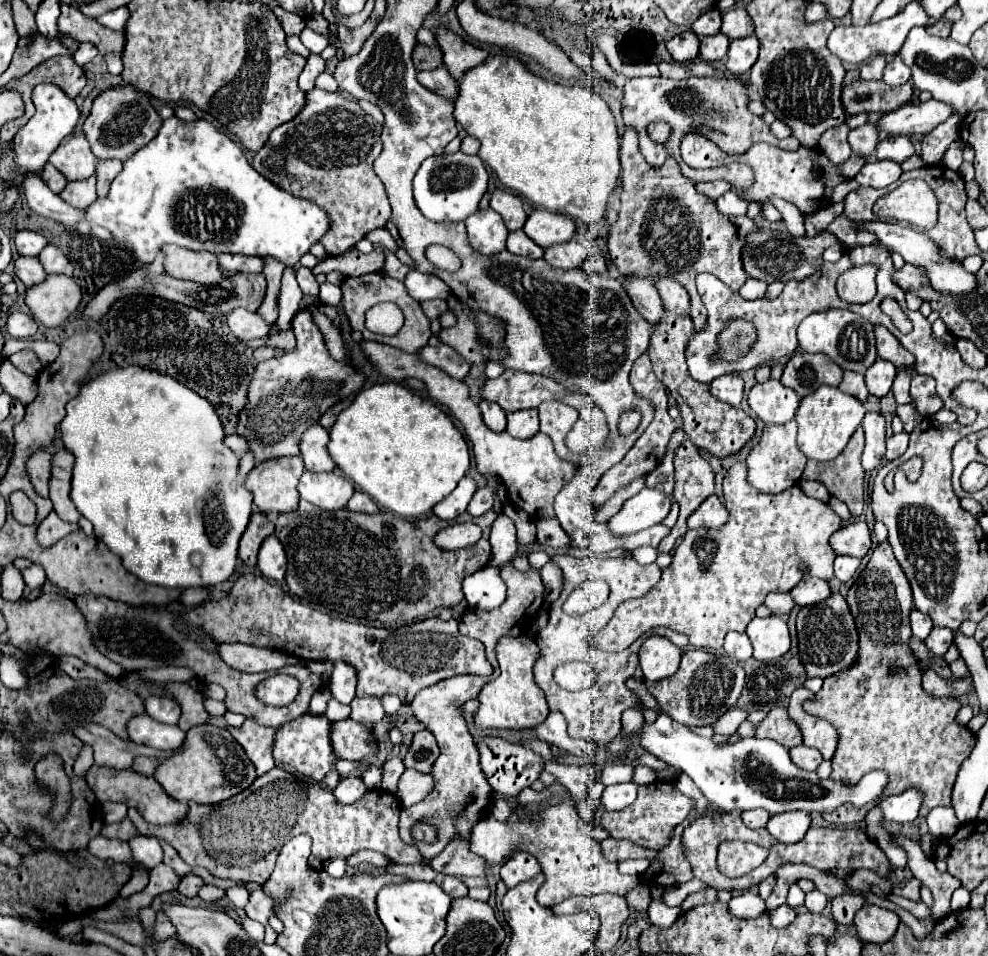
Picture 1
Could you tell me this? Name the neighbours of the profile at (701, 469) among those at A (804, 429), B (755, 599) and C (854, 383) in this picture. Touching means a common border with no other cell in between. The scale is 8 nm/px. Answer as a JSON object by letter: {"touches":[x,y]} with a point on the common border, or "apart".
{"A":"apart","B":{"touches":[679,541]},"C":"apart"}

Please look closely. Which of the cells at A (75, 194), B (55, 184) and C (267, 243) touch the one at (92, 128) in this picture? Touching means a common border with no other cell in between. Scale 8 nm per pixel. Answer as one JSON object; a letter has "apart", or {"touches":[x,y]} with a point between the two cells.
{"A":"apart","B":"apart","C":{"touches":[146,144]}}

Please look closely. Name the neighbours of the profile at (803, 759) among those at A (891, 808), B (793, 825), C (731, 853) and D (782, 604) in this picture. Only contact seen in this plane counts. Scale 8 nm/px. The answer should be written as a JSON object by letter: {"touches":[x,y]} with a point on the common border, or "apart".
{"A":{"touches":[797,765]},"B":"apart","C":"apart","D":"apart"}

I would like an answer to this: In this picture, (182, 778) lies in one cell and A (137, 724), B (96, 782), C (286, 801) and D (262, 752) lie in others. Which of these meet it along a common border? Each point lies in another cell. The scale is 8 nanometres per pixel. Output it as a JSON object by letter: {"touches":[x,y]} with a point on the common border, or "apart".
{"A":{"touches":[168,749]},"B":{"touches":[166,792]},"C":{"touches":[225,799]},"D":{"touches":[243,750]}}

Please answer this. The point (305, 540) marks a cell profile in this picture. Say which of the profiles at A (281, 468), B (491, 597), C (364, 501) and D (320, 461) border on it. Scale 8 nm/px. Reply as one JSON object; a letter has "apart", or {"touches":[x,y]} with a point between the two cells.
{"A":{"touches":[289,511]},"B":{"touches":[467,576]},"C":{"touches":[362,512]},"D":"apart"}

